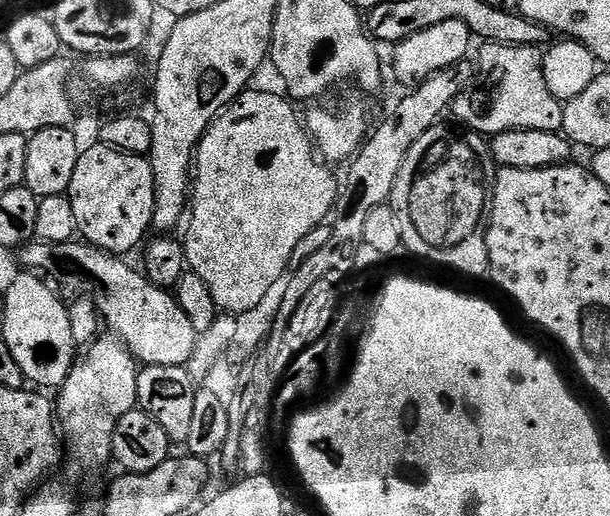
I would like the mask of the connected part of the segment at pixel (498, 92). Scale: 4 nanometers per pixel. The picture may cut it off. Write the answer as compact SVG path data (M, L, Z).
M490 42L480 47L481 55L475 61L473 81L453 102L451 114L458 118L462 127L468 128L482 136L492 136L511 132L512 130L534 130L535 132L558 133L563 124L563 103L551 96L547 89L547 80L543 80L542 51L536 46L504 46Z

